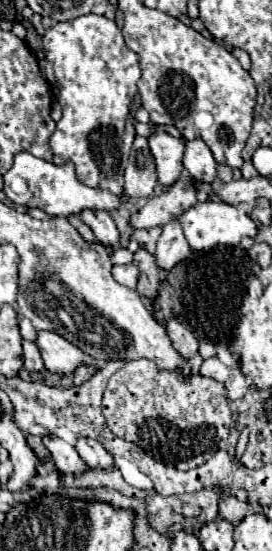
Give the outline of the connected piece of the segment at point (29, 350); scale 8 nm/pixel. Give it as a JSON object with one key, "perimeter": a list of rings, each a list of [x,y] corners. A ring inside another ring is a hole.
{"perimeter":[[[23,340],[23,358],[25,358],[25,368],[31,370],[31,372],[33,372],[33,370],[39,372],[39,370],[45,368],[37,346],[35,346],[33,342],[29,342],[29,340]]]}

